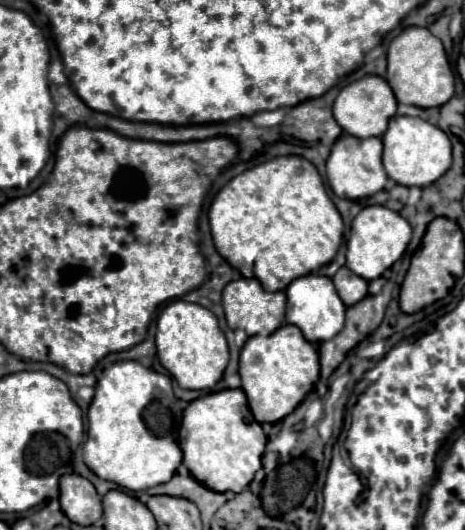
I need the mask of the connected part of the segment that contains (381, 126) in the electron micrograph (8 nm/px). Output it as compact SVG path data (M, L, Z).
M367 75L351 85L347 85L333 103L333 117L349 135L365 139L365 137L381 137L387 131L389 119L397 111L397 99L389 87L389 83L377 75Z

